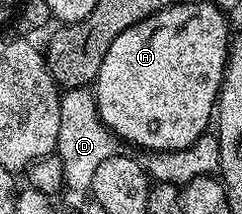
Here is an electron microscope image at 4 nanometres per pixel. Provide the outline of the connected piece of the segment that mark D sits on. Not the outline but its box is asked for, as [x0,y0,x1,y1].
[55,88,122,194]

